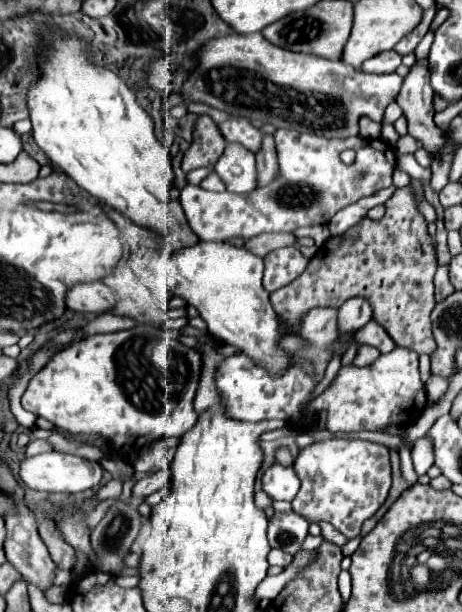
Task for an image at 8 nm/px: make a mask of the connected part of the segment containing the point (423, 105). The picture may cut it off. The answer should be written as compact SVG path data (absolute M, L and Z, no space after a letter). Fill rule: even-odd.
M428 59L416 61L410 73L404 77L396 103L402 107L408 119L408 133L422 141L428 153L436 153L446 143L446 131L438 129L432 121L432 87L428 83Z

